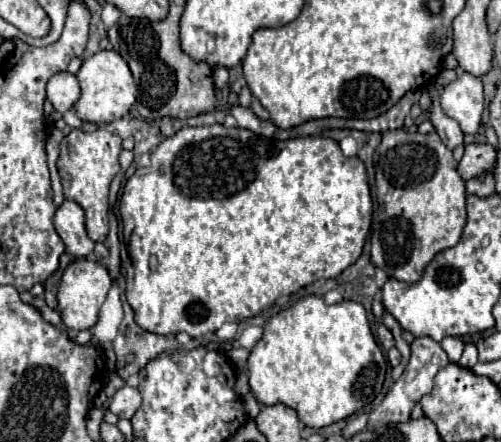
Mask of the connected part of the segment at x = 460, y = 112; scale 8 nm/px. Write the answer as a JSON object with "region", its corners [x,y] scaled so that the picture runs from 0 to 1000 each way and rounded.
{"region":[[[924,165],[900,183],[880,210],[888,260],[904,265],[924,301],[948,301],[960,287],[964,256],[964,188],[940,165]]]}

